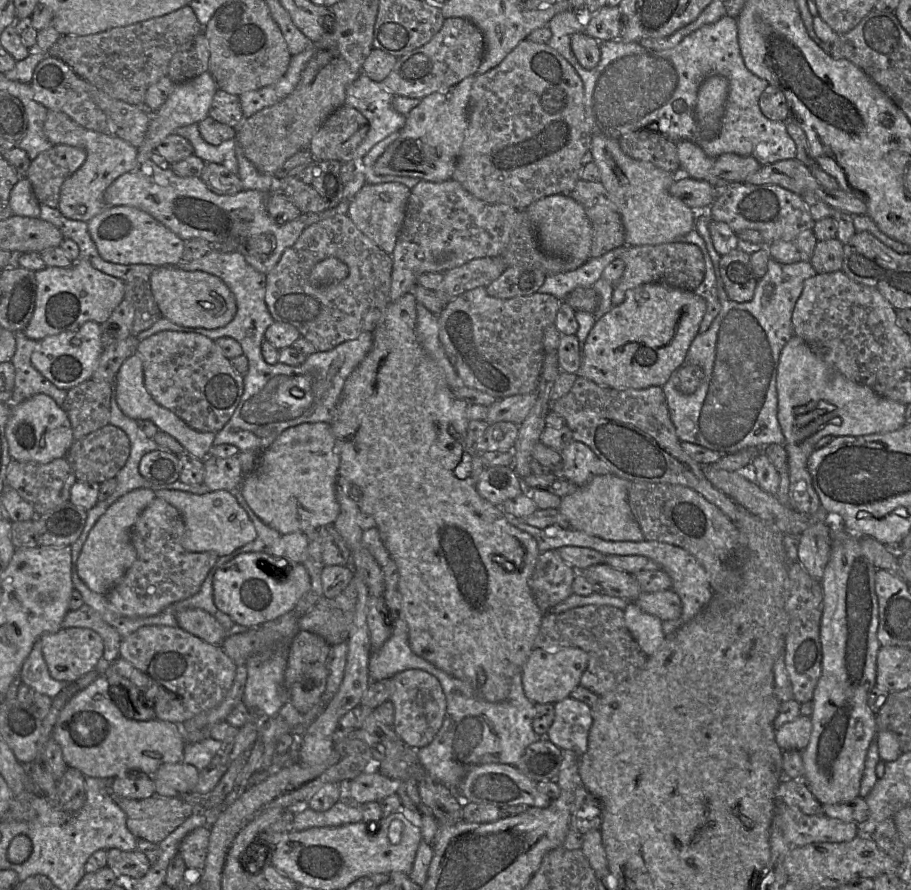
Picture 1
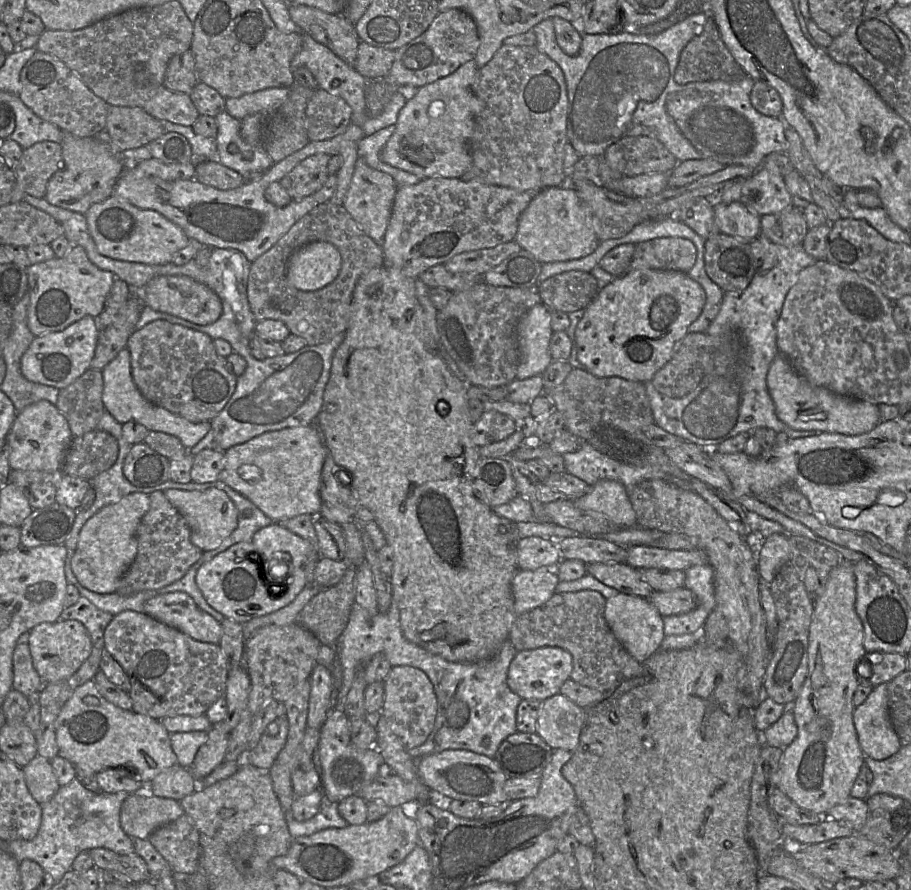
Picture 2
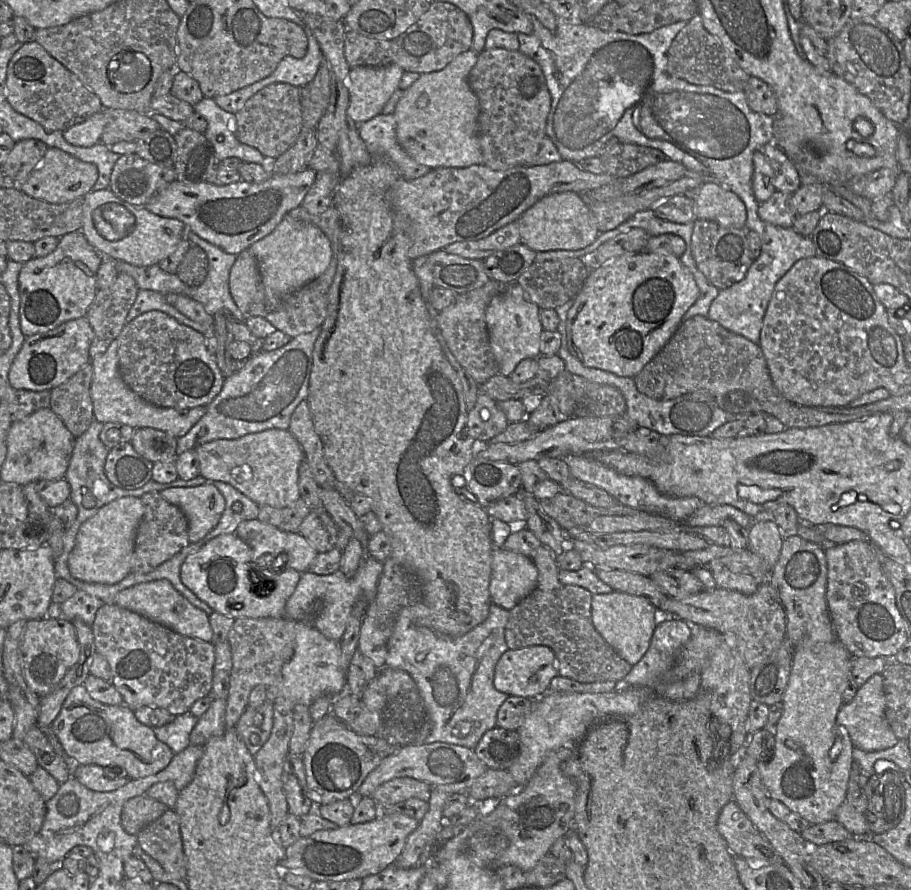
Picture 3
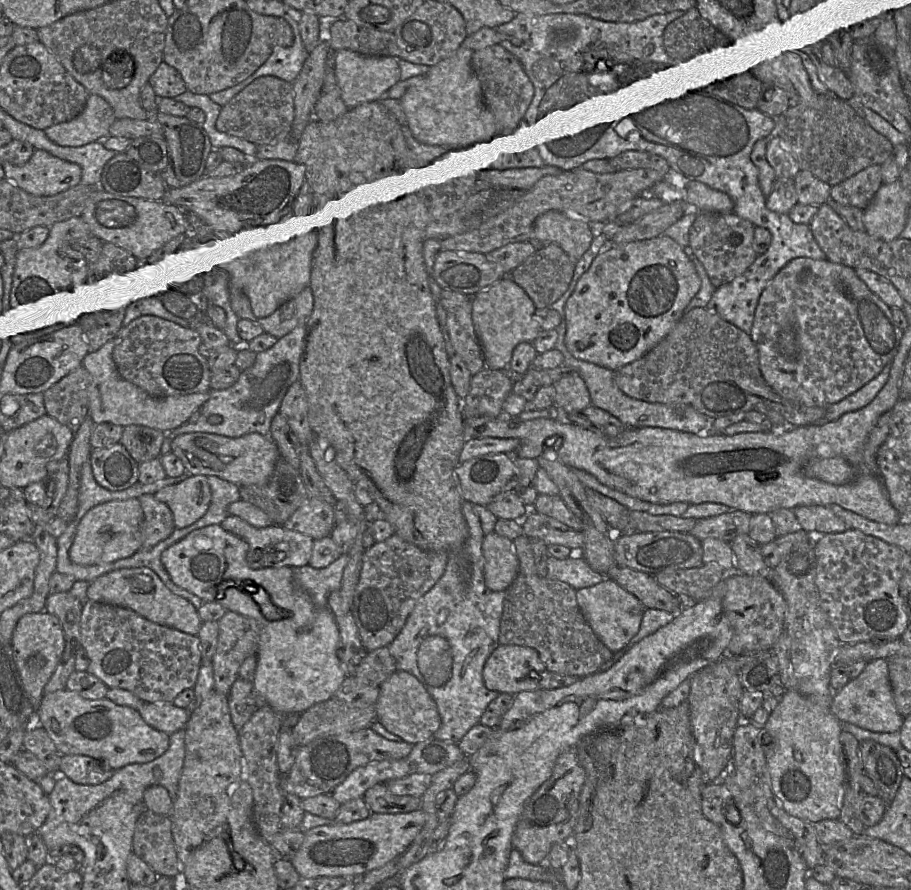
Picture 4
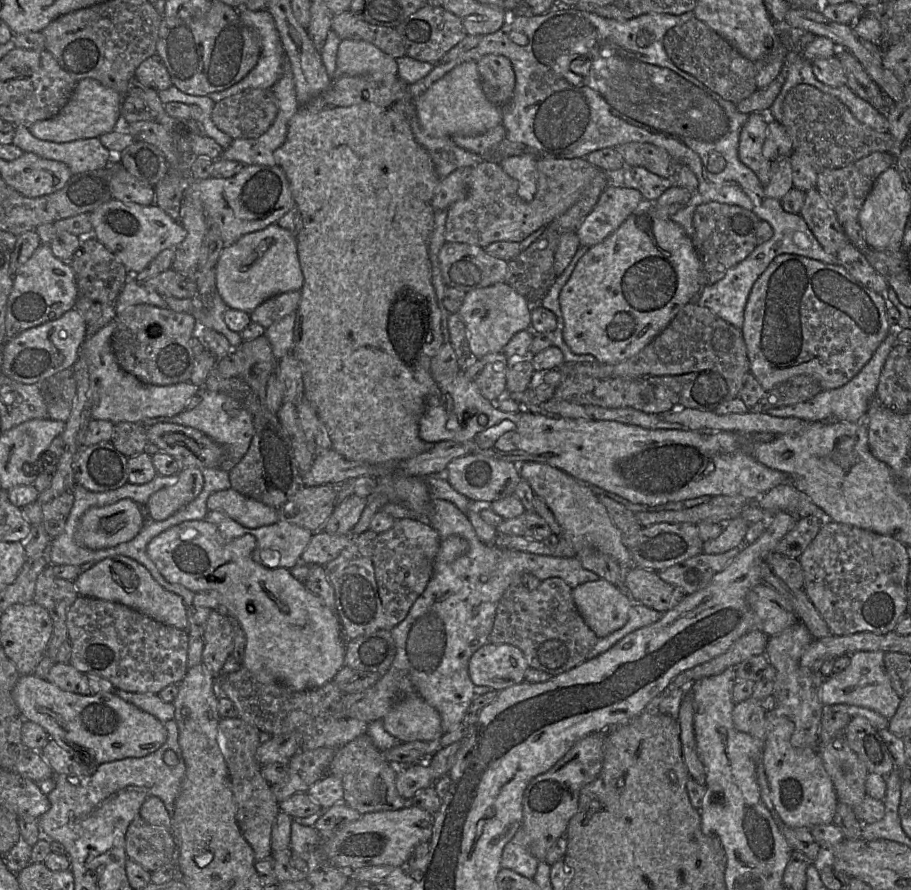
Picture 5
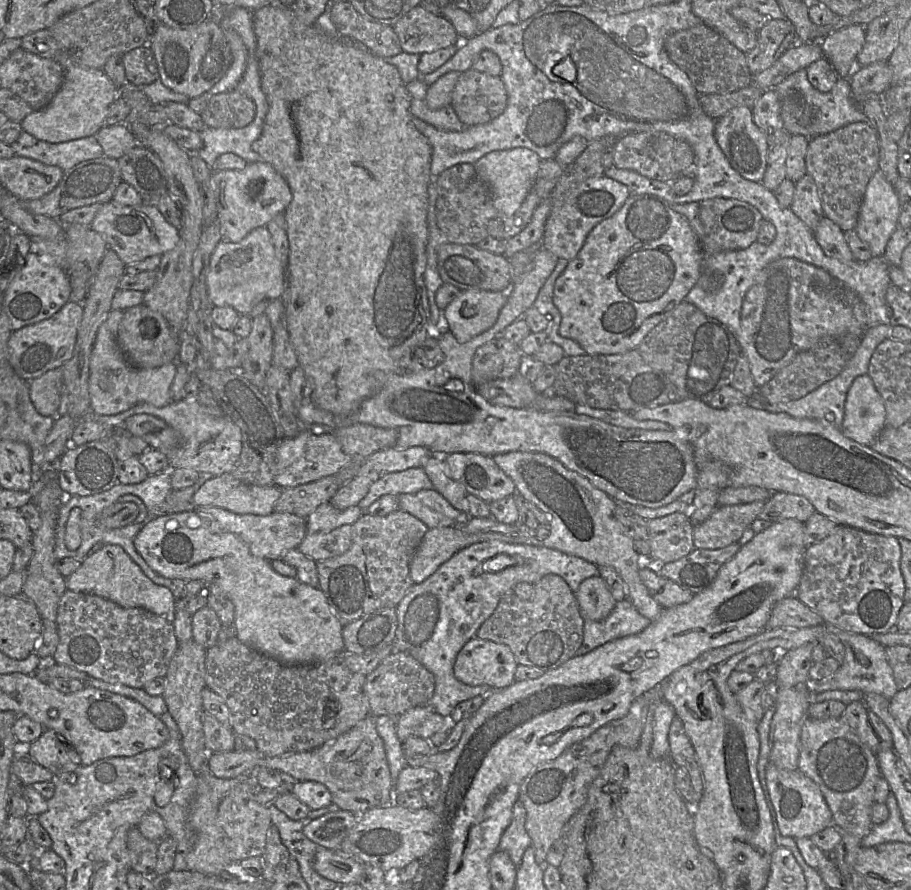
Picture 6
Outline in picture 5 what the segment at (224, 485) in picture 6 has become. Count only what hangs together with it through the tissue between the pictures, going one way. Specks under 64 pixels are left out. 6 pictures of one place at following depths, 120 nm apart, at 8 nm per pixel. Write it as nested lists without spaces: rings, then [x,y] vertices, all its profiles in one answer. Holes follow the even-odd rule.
[[[233,488],[212,493],[206,501],[209,511],[220,511],[247,528],[259,528],[278,521],[275,508],[240,494]]]

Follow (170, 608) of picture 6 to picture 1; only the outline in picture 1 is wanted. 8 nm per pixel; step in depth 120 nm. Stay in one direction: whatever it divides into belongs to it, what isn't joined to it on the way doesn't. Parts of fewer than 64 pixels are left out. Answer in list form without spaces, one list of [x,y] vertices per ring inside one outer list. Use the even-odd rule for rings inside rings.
[[[192,608],[178,612],[176,615],[177,627],[200,638],[206,643],[222,646],[226,638],[226,630],[208,612]]]

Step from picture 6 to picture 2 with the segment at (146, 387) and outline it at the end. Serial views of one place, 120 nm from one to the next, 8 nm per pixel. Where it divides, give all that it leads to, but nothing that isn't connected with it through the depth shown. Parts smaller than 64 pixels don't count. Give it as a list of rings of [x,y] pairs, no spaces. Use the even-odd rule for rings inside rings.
[[[127,348],[102,370],[103,394],[102,401],[108,411],[119,423],[138,422],[149,431],[159,431],[177,437],[186,449],[194,447],[210,430],[210,422],[190,422],[169,410],[148,401],[137,388],[131,372],[131,357]]]

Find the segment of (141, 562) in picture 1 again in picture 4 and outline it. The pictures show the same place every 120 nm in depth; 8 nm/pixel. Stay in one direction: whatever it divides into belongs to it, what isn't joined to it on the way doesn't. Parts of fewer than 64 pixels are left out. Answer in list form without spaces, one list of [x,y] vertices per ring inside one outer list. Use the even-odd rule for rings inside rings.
[[[143,494],[138,500],[144,513],[142,521],[142,549],[149,550],[166,540],[176,526],[170,508],[152,494]]]

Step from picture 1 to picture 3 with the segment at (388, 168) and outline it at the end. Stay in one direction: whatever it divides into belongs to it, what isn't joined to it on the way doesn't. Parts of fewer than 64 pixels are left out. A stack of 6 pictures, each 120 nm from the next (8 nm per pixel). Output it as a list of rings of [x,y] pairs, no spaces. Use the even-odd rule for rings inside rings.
[[[471,48],[456,56],[444,69],[422,74],[398,102],[394,112],[397,141],[418,163],[431,169],[483,164],[478,137],[480,102],[468,82],[478,55]]]

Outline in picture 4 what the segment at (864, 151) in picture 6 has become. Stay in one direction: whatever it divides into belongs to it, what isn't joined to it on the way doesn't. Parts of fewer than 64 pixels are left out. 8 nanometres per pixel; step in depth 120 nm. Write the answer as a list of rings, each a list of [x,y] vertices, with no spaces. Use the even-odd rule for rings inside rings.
[[[872,164],[831,186],[830,200],[864,210],[881,185],[881,166]]]

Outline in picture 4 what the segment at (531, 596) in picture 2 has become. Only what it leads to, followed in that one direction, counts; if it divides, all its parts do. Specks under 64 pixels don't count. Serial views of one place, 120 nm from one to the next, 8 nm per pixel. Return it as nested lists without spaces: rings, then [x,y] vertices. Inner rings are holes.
[[[493,531],[484,535],[482,548],[485,585],[494,592],[508,590],[519,571],[512,540]]]

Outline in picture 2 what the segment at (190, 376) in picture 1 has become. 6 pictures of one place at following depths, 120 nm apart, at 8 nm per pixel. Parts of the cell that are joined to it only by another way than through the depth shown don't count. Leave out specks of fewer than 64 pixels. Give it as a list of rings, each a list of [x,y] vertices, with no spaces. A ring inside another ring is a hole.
[[[157,319],[135,329],[126,348],[131,357],[132,377],[141,394],[148,401],[190,422],[210,422],[224,408],[235,391],[237,376],[230,371],[226,358],[216,353],[213,339],[203,332]]]

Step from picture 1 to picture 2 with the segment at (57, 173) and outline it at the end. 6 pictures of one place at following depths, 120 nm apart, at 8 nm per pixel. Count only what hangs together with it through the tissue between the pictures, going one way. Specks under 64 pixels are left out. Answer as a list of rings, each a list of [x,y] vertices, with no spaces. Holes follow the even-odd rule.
[[[51,141],[37,142],[23,150],[14,169],[16,184],[26,193],[44,198],[47,183],[62,165],[62,148]]]

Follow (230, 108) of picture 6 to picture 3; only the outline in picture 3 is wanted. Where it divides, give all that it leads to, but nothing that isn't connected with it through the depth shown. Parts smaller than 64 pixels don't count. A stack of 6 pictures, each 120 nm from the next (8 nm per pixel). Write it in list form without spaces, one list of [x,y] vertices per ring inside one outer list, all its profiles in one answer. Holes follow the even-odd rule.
[[[271,83],[250,97],[243,108],[235,113],[236,138],[256,148],[266,159],[274,160],[297,140],[302,126],[300,88],[288,83]]]

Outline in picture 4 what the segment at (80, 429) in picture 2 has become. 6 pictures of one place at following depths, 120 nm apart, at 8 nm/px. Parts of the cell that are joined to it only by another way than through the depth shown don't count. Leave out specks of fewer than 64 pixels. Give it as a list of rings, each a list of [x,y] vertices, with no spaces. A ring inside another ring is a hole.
[[[83,362],[44,391],[46,413],[74,433],[89,416],[90,375]]]

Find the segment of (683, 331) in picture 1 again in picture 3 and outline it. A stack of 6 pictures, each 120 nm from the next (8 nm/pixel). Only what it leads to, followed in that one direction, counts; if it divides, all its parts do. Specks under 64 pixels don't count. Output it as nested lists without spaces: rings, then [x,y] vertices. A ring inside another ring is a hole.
[[[627,253],[588,273],[567,311],[570,354],[586,367],[633,378],[665,346],[699,296],[693,275],[671,254]]]

